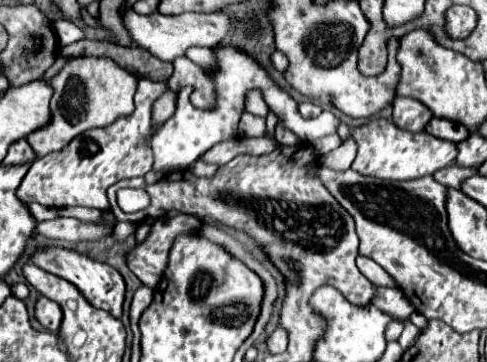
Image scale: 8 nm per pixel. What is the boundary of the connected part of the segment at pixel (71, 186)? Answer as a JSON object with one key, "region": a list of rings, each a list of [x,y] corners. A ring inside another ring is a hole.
{"region":[[[139,79],[139,87],[135,93],[135,111],[129,117],[121,117],[109,127],[101,129],[89,129],[81,133],[81,137],[75,137],[65,149],[57,153],[49,153],[45,157],[39,157],[27,175],[23,177],[23,183],[17,189],[17,197],[23,203],[41,203],[45,207],[69,207],[69,205],[81,205],[81,207],[93,207],[101,211],[109,211],[107,201],[107,189],[129,177],[143,177],[147,171],[151,171],[151,149],[145,145],[145,139],[151,135],[151,107],[153,101],[167,89],[161,81],[149,81]]]}

